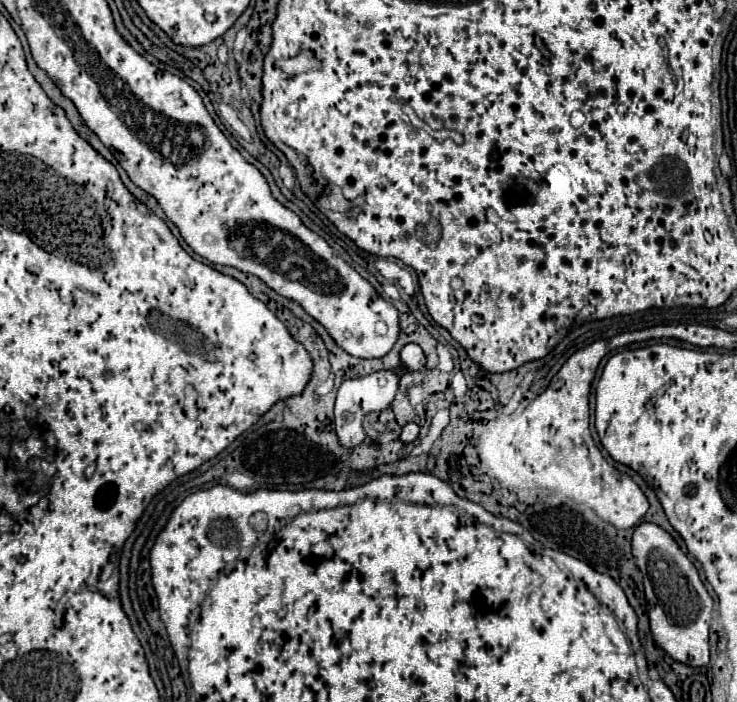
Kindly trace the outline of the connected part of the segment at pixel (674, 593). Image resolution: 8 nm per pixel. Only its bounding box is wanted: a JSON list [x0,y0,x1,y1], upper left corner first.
[633,523,713,667]

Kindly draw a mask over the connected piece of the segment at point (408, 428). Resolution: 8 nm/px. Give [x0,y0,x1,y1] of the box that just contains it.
[399,423,419,443]

